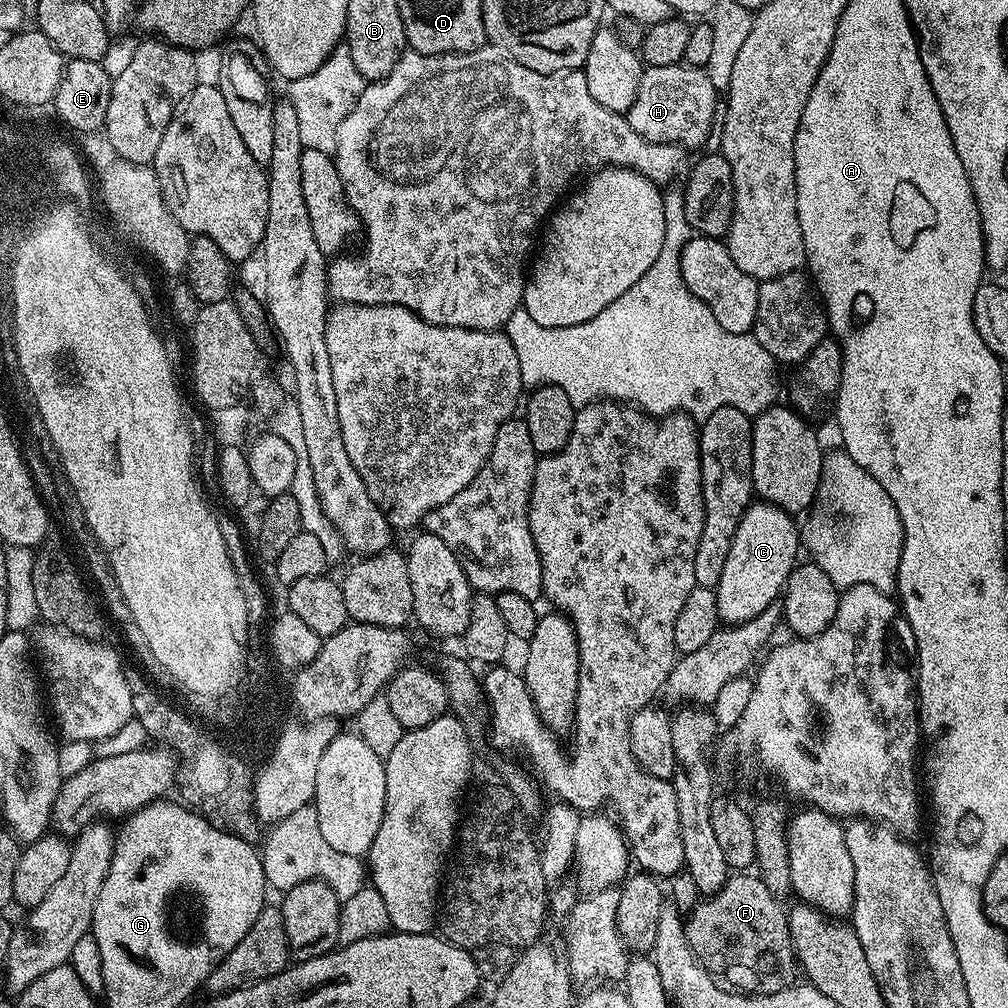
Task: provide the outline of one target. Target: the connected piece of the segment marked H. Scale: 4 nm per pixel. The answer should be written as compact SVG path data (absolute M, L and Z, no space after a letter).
M681 62L674 66L645 67L634 106L627 112L630 126L650 142L679 144L685 150L696 148L708 136L712 119L717 119L717 88L703 68L690 68Z

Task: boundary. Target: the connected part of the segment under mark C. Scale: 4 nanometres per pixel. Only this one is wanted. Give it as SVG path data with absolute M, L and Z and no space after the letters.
M753 502L742 514L738 530L734 530L734 542L730 542L730 554L726 566L722 566L722 578L718 578L716 601L718 614L725 625L745 624L762 610L781 599L788 576L798 563L802 552L802 532L789 513L778 506Z

